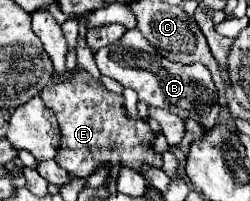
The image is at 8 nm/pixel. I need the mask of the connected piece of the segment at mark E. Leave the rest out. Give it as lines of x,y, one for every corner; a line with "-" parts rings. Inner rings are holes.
79,67
79,73
63,85
47,85
39,97
55,113
61,125
61,147
55,161
73,177
87,179
103,165
131,167
139,173
143,165
157,169
163,167
163,157
153,153
155,133
151,131
149,123
141,119
129,119
123,107
123,95
107,91
83,67

